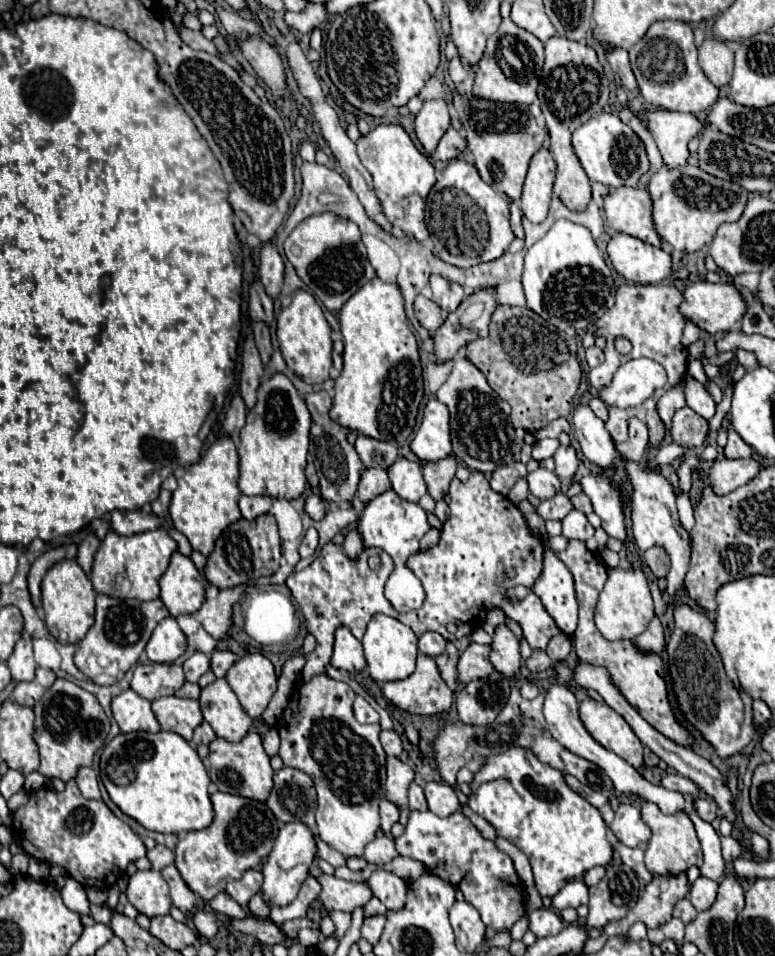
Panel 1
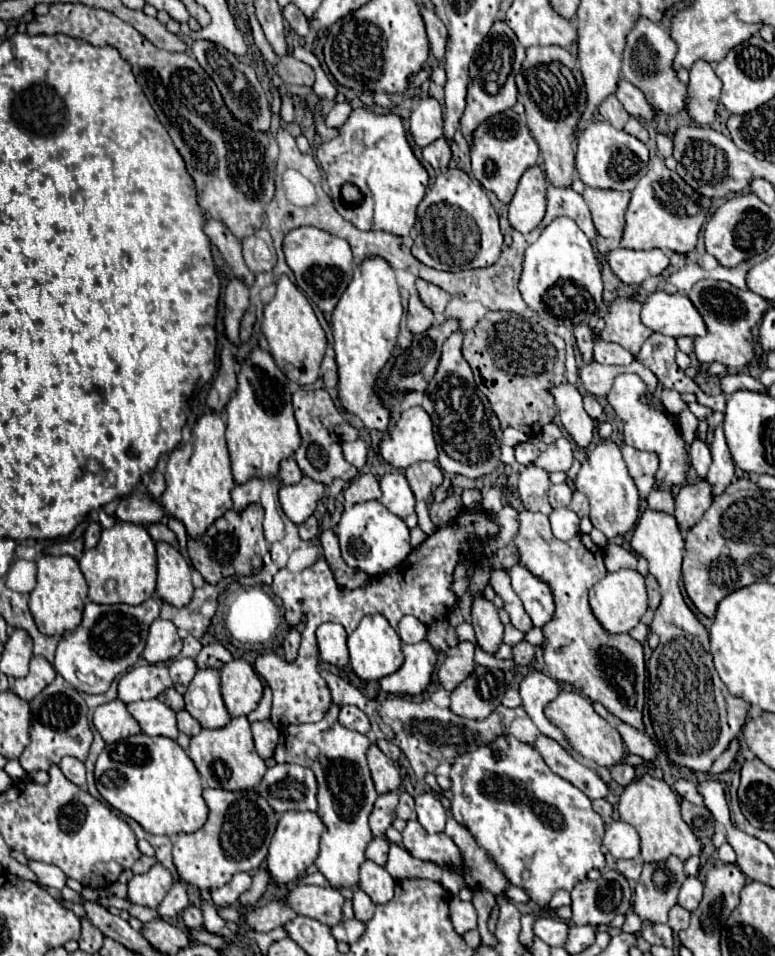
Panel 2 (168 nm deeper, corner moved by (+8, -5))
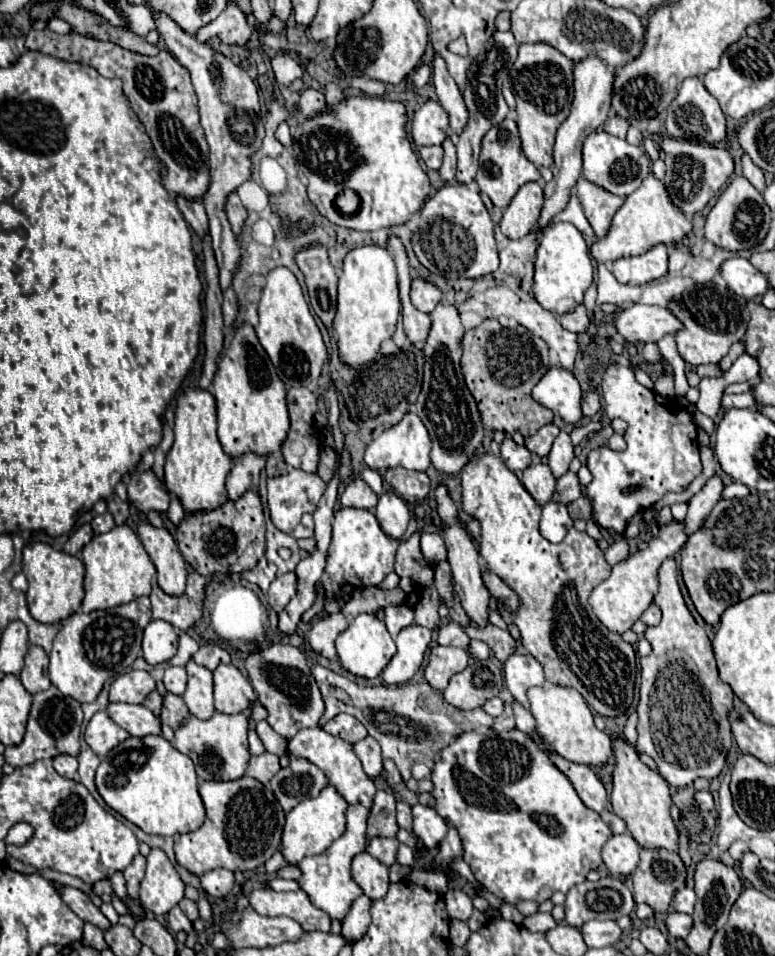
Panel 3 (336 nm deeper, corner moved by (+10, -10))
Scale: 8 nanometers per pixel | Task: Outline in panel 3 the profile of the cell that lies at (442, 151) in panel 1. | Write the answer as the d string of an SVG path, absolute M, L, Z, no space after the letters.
M424 146L420 148L420 158L424 160L424 164L432 170L440 170L442 166L442 156L444 156L444 150L442 146Z

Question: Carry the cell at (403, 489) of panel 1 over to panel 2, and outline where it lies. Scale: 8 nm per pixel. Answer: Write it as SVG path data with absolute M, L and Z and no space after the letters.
M386 473L380 477L380 487L382 487L382 497L380 501L384 507L388 507L392 513L398 517L406 517L414 513L414 493L408 483L408 479L402 473Z

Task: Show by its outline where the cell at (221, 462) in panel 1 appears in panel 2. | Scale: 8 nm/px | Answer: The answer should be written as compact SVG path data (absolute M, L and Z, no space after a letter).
M210 413L202 415L198 423L192 427L192 437L188 443L182 443L168 457L166 467L166 491L160 499L160 505L166 515L178 519L190 539L198 539L206 533L206 529L220 519L226 511L232 509L230 491L234 489L234 479L230 473L230 459L224 437L226 425L220 415Z

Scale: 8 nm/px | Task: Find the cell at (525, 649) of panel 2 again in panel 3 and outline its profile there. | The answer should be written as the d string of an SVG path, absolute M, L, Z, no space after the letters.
M488 624L486 628L468 626L466 634L470 638L486 642L500 662L506 660L506 656L510 656L510 652L514 652L514 638L508 634L508 630L502 630L498 626L492 626L492 624Z

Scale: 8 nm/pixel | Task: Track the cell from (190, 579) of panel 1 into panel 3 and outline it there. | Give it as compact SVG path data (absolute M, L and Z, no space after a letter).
M148 520L138 522L138 536L152 558L158 572L158 586L170 594L178 596L186 588L186 566L178 544L166 528L156 528Z

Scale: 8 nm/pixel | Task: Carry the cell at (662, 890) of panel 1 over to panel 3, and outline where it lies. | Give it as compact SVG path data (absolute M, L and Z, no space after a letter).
M640 848L640 864L632 874L634 900L646 902L656 912L666 912L678 886L686 880L686 868L676 852L666 848Z

